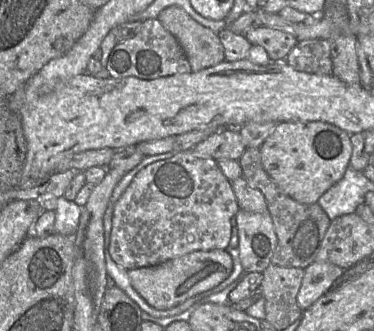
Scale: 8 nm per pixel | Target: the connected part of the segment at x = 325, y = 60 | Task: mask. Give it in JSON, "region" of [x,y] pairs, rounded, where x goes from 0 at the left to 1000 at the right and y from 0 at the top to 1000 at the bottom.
{"region":[[[880,121],[799,124],[757,181],[794,215],[848,227],[890,224]]]}

